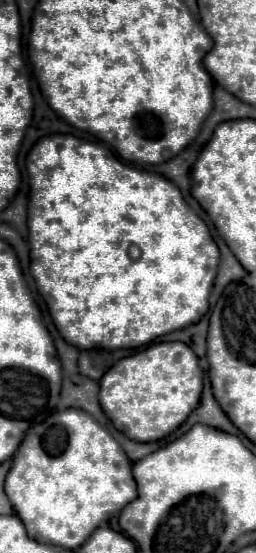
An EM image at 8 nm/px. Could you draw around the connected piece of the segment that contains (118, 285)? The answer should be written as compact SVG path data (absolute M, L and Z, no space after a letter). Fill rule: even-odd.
M50 135L44 137L42 141L38 141L34 145L34 149L30 151L28 159L26 159L26 167L28 167L28 175L30 175L30 203L28 203L28 243L30 243L30 273L36 279L36 287L40 291L40 295L44 297L48 311L54 319L54 325L58 327L60 335L64 337L66 343L78 347L78 349L92 349L92 347L114 347L114 349L138 349L142 345L152 343L156 337L162 337L166 333L184 329L192 323L198 323L198 319L202 319L208 313L208 297L210 297L210 289L218 271L218 247L210 237L210 231L206 227L206 223L190 211L190 207L186 205L182 199L180 189L168 181L166 177L158 177L154 173L148 171L138 171L134 167L124 165L114 151L110 151L110 147L100 145L100 143L86 143L80 141L74 135ZM130 245L138 245L142 249L140 259L130 259L128 249Z

